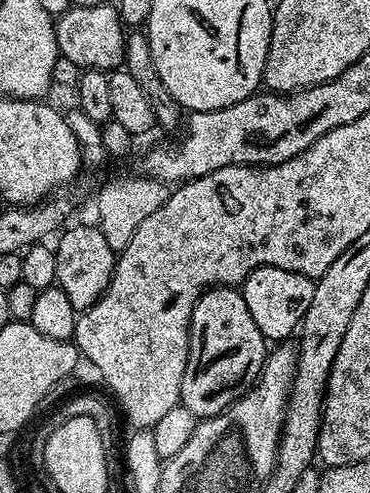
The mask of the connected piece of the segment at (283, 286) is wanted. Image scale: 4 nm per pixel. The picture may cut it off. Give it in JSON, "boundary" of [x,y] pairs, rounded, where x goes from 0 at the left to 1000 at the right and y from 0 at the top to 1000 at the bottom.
{"boundary":[[[705,540],[659,566],[649,586],[692,665],[703,665],[703,673],[732,696],[762,698],[781,688],[773,684],[784,675],[792,680],[814,663],[832,617],[843,617],[849,574],[851,566],[822,560],[805,548]]]}

